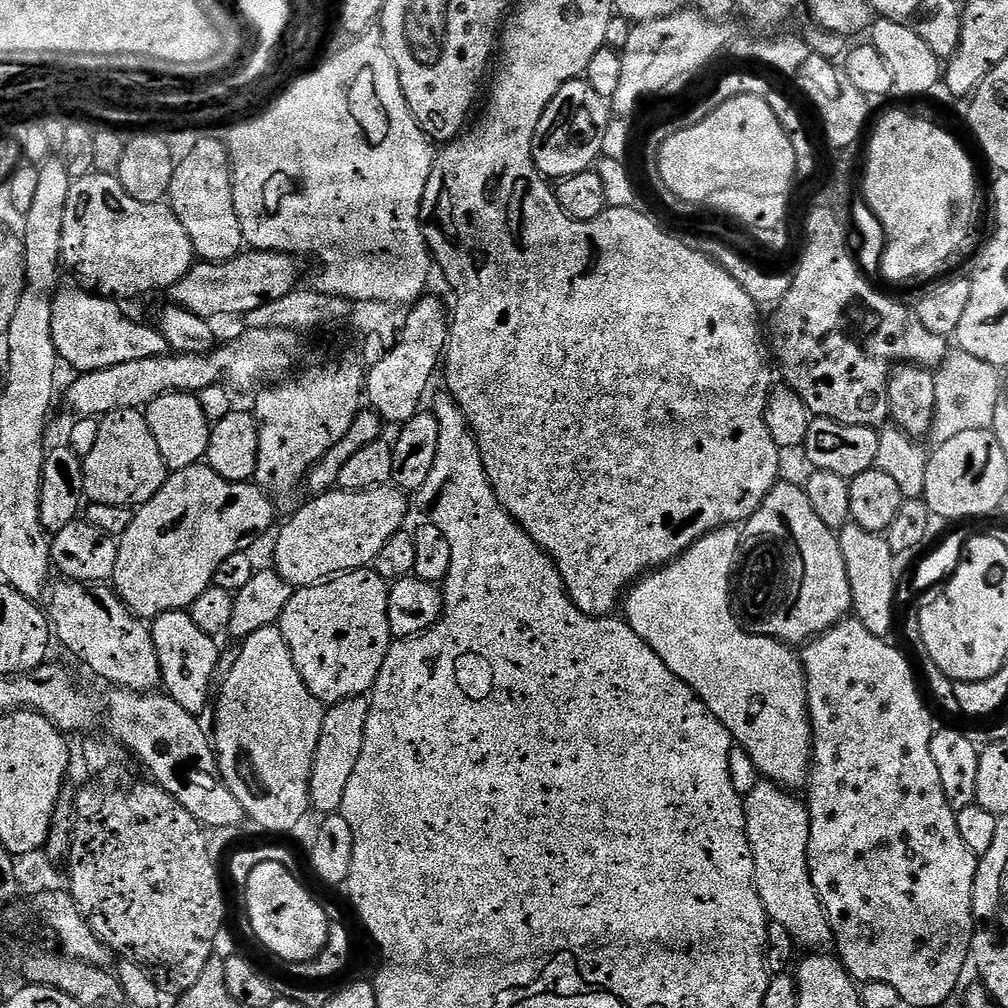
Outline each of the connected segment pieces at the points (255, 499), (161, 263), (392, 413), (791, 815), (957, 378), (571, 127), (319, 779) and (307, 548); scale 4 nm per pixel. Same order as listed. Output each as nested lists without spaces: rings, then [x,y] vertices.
[[[204,462],[171,473],[162,490],[158,490],[150,502],[135,509],[130,530],[118,538],[120,549],[118,562],[114,562],[111,587],[120,595],[122,603],[145,622],[151,622],[167,612],[191,609],[198,594],[213,587],[218,566],[222,566],[230,554],[249,551],[259,536],[271,530],[276,520],[276,508],[272,504],[275,504],[273,497],[259,484],[235,484],[233,480],[222,478]]]
[[[97,171],[71,181],[61,250],[63,263],[69,264],[85,285],[121,301],[144,296],[155,288],[171,290],[198,260],[186,226],[178,222],[167,203],[138,202],[126,194],[119,175]]]
[[[421,297],[407,311],[394,348],[381,362],[369,367],[365,377],[369,407],[379,413],[385,423],[392,422],[394,426],[408,421],[420,410],[422,394],[427,390],[435,370],[437,373],[448,342],[448,310],[438,299],[430,297]]]
[[[761,779],[754,790],[744,800],[744,817],[748,827],[748,841],[752,847],[754,858],[754,870],[756,871],[756,889],[760,895],[760,901],[769,921],[778,926],[786,926],[790,933],[793,945],[797,949],[824,950],[833,943],[832,927],[828,921],[826,910],[814,890],[814,882],[810,878],[808,869],[808,843],[810,842],[810,818],[808,817],[808,806],[799,795],[785,790],[779,784],[771,780]]]
[[[959,348],[951,349],[946,359],[935,371],[935,420],[931,439],[936,444],[950,441],[955,435],[969,430],[990,430],[994,418],[994,406],[1000,399],[998,370],[992,364],[982,362]]]
[[[587,79],[566,82],[566,86],[554,94],[550,106],[546,106],[534,134],[532,157],[540,175],[549,181],[561,182],[569,176],[589,171],[602,156],[603,138],[613,116],[609,101],[594,91]]]
[[[355,696],[331,705],[324,713],[322,734],[318,738],[318,750],[314,754],[314,766],[310,790],[312,791],[311,807],[320,814],[339,813],[342,800],[346,798],[346,784],[358,766],[362,746],[366,738],[366,718],[369,701],[364,696]]]
[[[395,486],[367,488],[365,492],[333,490],[317,495],[285,522],[276,540],[274,571],[286,578],[293,589],[298,589],[323,584],[344,572],[369,567],[378,550],[405,527],[407,499],[409,497]]]

